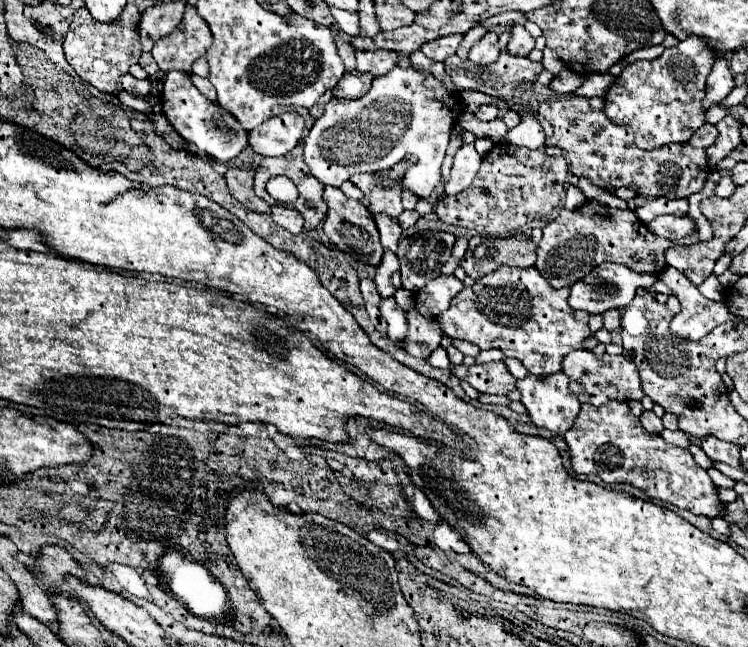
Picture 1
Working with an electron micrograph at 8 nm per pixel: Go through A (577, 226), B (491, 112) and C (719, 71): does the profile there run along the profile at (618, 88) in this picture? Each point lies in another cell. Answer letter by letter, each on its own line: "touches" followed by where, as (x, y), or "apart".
A: apart
B: apart
C: touches (707, 76)

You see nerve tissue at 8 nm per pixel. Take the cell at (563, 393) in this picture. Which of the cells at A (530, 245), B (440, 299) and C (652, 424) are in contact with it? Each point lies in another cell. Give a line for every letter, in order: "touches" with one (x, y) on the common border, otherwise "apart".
A: apart
B: apart
C: apart

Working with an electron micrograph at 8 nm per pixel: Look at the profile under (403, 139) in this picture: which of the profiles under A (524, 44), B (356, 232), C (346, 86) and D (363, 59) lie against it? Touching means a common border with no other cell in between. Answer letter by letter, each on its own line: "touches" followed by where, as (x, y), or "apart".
A: apart
B: touches (332, 186)
C: touches (368, 89)
D: touches (391, 69)

